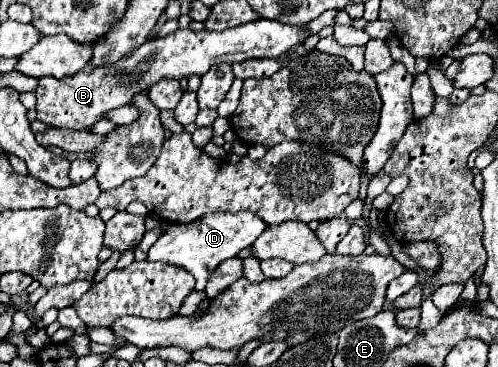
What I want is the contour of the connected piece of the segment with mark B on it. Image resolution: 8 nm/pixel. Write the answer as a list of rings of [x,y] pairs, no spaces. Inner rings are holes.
[[[256,20],[222,32],[194,32],[176,30],[164,38],[148,38],[142,46],[114,62],[114,66],[84,66],[70,78],[42,76],[36,86],[36,112],[38,120],[54,128],[90,130],[110,110],[132,102],[138,90],[150,90],[162,78],[182,80],[190,76],[204,76],[212,66],[220,62],[244,62],[248,58],[278,58],[292,46],[306,40],[306,30],[300,26],[280,24],[276,20]]]

